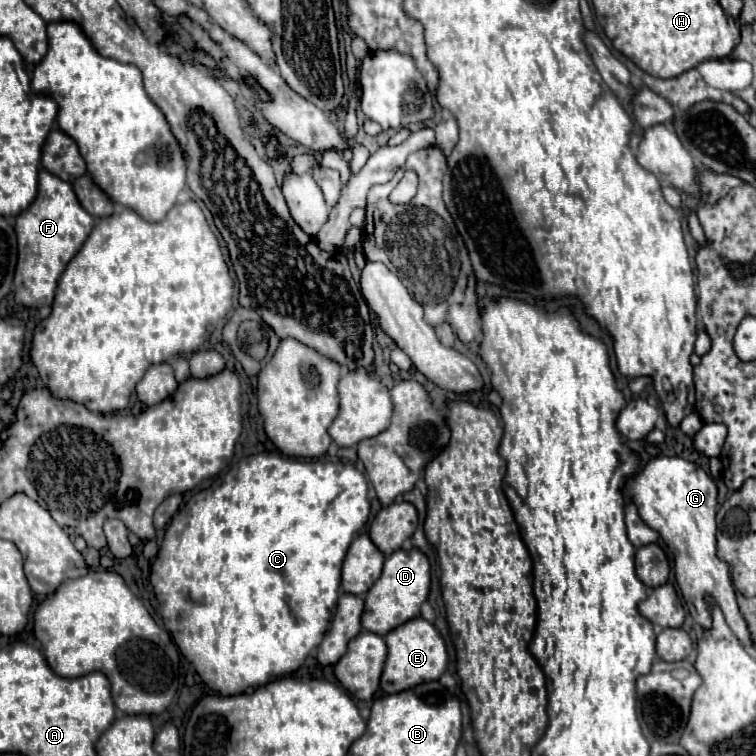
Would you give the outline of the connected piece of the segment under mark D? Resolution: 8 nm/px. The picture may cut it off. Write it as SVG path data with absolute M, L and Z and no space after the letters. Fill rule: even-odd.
M396 550L384 562L382 576L374 582L364 598L364 614L362 614L362 628L374 634L384 636L392 628L412 620L418 616L422 602L426 600L430 590L430 564L428 558L418 550Z

